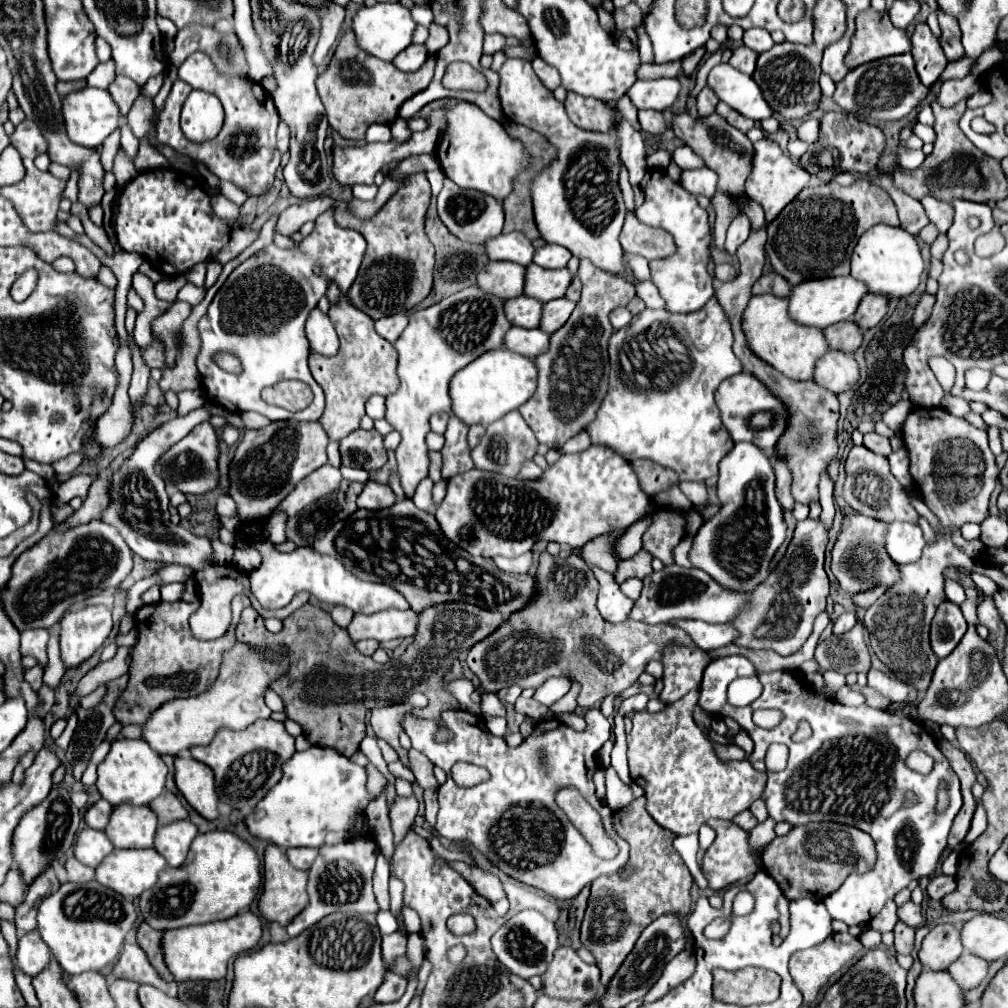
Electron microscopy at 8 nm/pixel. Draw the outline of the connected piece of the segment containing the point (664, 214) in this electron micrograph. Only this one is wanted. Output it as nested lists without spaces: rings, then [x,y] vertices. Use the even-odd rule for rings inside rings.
[[[650,169],[642,183],[640,183],[646,199],[636,209],[636,217],[650,225],[662,227],[670,235],[674,235],[676,253],[658,261],[650,263],[652,283],[658,287],[662,299],[666,301],[666,309],[672,313],[692,313],[704,307],[704,303],[714,295],[712,277],[708,275],[706,267],[710,261],[710,243],[712,243],[712,229],[708,225],[708,211],[702,209],[696,197],[684,191],[678,183],[674,183],[664,169]]]

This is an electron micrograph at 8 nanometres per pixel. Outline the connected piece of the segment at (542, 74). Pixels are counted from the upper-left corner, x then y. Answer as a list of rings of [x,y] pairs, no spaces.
[[[536,57],[536,59],[532,61],[532,67],[534,67],[536,75],[540,77],[540,81],[542,81],[548,89],[554,91],[554,89],[560,85],[560,73],[558,73],[552,65],[544,63],[540,57]]]

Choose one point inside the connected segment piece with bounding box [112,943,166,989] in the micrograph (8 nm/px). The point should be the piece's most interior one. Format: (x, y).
(133, 965)

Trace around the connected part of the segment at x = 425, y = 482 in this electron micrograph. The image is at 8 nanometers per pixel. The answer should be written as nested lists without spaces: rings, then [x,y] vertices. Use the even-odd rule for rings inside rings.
[[[426,477],[426,479],[422,479],[422,481],[420,481],[420,485],[416,487],[416,493],[414,493],[412,501],[416,503],[416,507],[418,507],[418,509],[428,511],[428,509],[432,507],[432,487],[434,487],[434,483],[432,483],[428,477]]]

